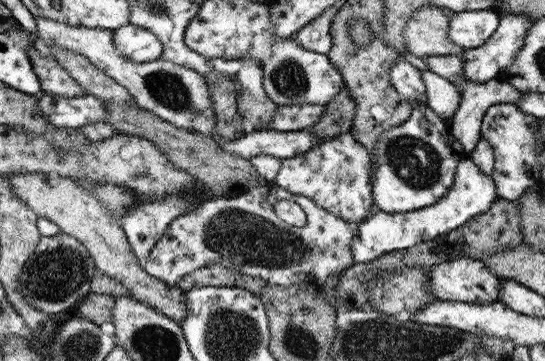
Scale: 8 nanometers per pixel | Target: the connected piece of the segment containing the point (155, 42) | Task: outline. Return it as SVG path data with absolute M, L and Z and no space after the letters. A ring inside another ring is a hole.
M128 24L113 30L114 44L132 61L156 61L163 52L162 42L150 30Z

